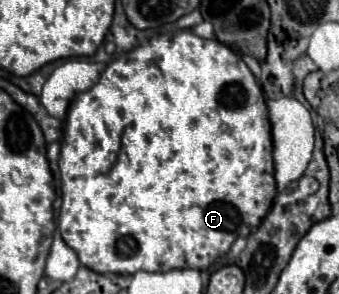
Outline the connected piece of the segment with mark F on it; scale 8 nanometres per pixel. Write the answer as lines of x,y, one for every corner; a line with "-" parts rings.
179,32
175,36
159,36
149,40
145,46
125,52
105,66
101,78
89,90
77,94
71,100
65,132
61,140
61,212
59,212
59,234
69,248
75,250
79,262
93,272
99,274
135,274
139,270
145,272
161,272
161,270
177,270
177,268
193,268
207,270
219,256
225,256
237,234
247,238
257,224
265,218
271,208
271,200
275,198
275,180
273,180
273,148
269,134
269,110
265,106
265,96
247,68
247,64
233,54
231,48
221,44
219,40
205,40
195,36
193,32

